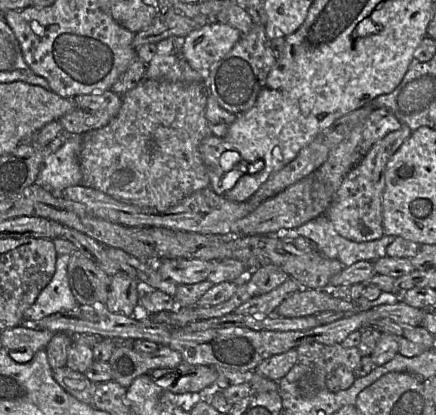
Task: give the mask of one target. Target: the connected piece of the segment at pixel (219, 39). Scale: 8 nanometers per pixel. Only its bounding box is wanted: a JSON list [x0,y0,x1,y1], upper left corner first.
[183,23,241,72]

